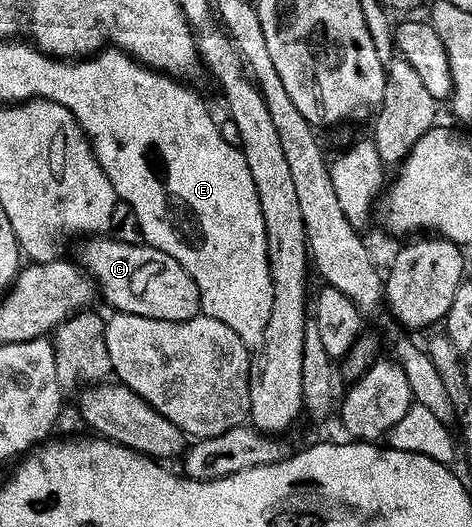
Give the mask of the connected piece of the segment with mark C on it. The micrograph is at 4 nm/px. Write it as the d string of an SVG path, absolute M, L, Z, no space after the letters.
M87 236L80 242L77 265L95 283L98 297L104 298L112 311L170 322L200 317L197 284L173 256L146 244L125 244L114 236Z

